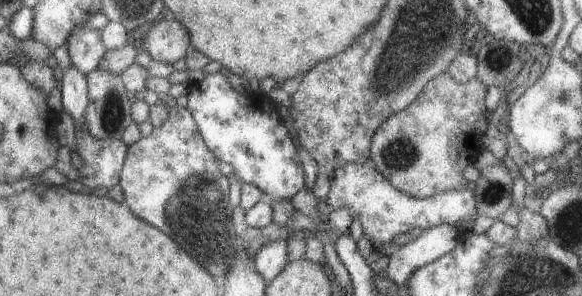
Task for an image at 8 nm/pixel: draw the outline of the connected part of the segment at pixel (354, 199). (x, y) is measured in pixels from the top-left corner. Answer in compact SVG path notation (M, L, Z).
M348 162L331 175L326 194L326 208L332 212L346 208L351 218L356 218L363 228L364 238L375 250L379 244L390 244L396 234L409 233L410 230L425 230L440 224L455 226L476 218L474 196L471 187L458 191L441 191L424 199L414 199L394 190L371 165Z

